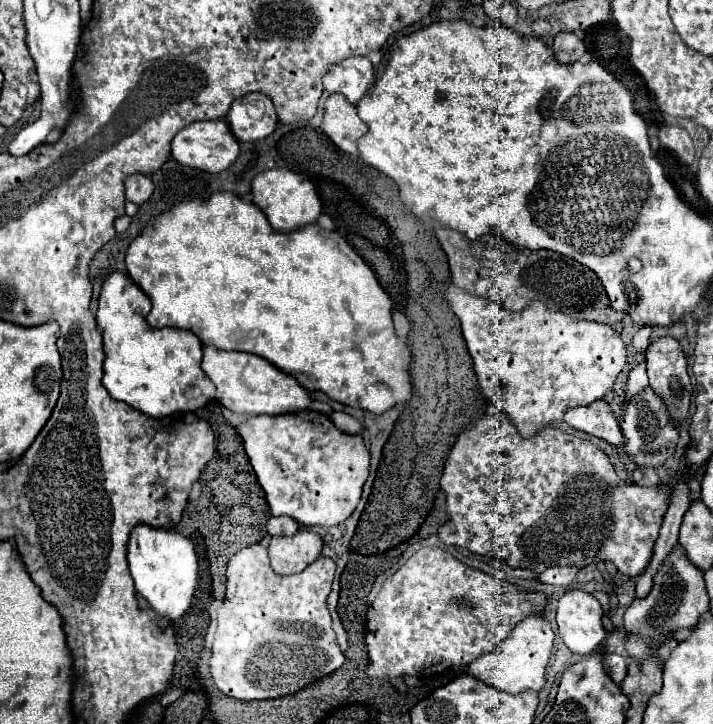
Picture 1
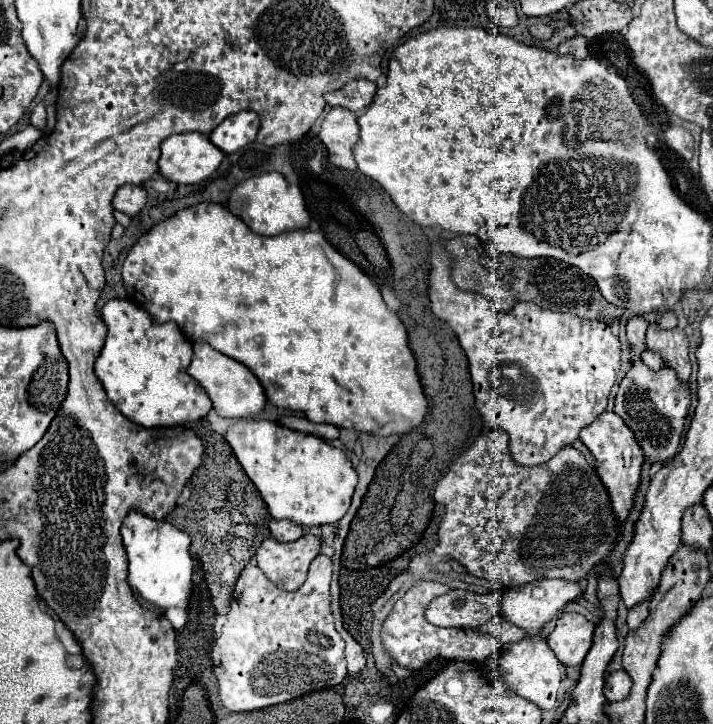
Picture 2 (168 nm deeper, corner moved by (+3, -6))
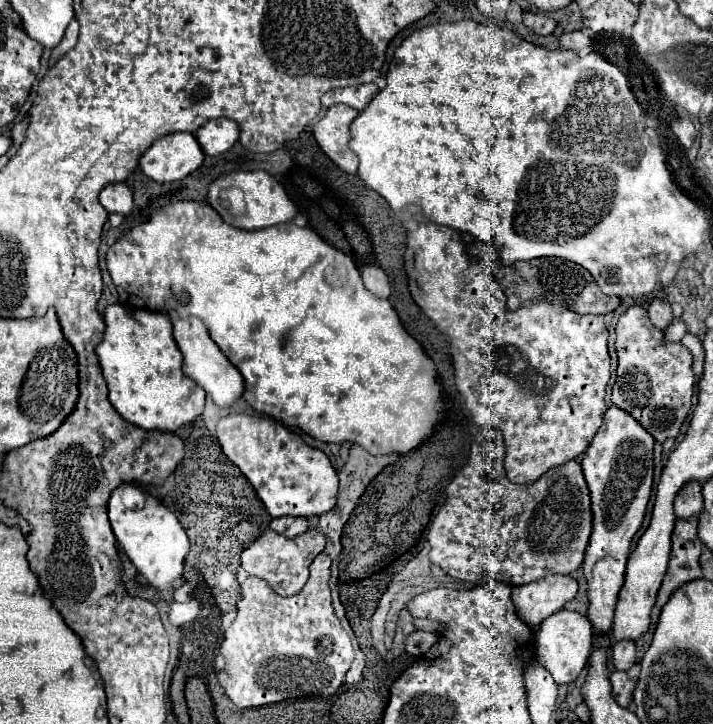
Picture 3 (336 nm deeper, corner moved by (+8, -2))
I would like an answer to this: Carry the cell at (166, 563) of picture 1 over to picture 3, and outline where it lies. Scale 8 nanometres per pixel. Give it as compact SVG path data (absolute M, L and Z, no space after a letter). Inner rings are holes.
M116 487L108 501L108 517L112 531L118 543L122 545L122 549L126 551L128 559L136 565L138 573L142 573L150 581L150 585L160 591L162 599L172 599L174 593L172 583L176 577L182 575L184 557L190 551L190 541L186 537L186 531L182 529L178 517L166 505L162 505L160 499L156 499L154 495L148 495L146 507L142 511L126 509L120 501L120 495L122 495L122 487Z

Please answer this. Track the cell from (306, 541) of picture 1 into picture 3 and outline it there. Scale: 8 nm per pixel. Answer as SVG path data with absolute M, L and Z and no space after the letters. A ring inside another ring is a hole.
M266 529L250 547L242 553L242 567L248 575L264 579L278 595L290 597L296 595L308 581L308 567L318 553L322 553L326 539L320 531L306 531L294 539L286 539L272 529Z

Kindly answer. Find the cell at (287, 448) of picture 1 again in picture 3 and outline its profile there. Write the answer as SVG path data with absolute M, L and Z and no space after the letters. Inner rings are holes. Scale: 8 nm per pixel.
M234 413L218 421L216 437L224 455L246 475L272 517L312 517L322 515L336 505L338 475L328 457L320 449L304 443L298 433L284 425L268 417Z

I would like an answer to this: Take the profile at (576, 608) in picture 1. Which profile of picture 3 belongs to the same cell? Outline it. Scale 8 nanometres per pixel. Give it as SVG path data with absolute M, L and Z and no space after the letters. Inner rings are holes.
M558 611L550 615L536 633L536 657L538 663L552 675L558 685L570 685L576 681L584 665L588 663L588 655L592 649L592 623L588 617L574 611Z

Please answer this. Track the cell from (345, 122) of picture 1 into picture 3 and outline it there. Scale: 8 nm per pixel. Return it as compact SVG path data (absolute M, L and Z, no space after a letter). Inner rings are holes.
M334 105L326 115L316 123L314 137L320 149L346 173L356 173L358 157L348 147L350 141L350 123L356 119L358 111L346 105Z

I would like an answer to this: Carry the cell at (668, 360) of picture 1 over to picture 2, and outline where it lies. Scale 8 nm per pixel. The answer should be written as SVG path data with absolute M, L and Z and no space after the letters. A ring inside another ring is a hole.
M649 325L647 329L647 351L661 355L663 363L677 373L681 383L689 381L691 363L689 363L689 339L681 329L661 331L657 325Z

